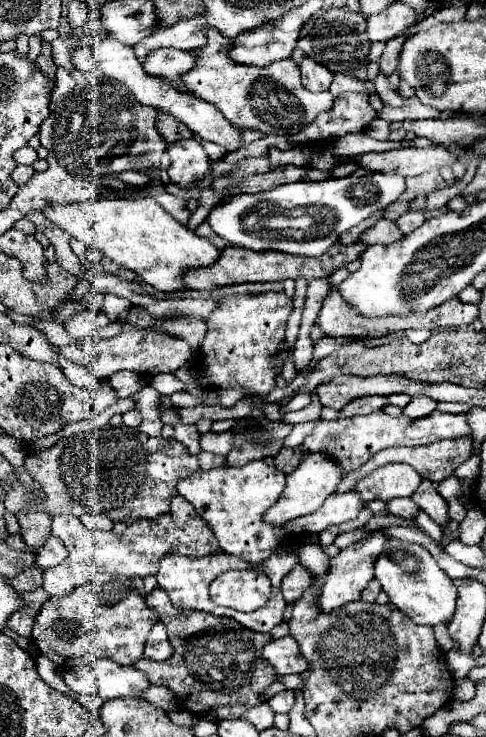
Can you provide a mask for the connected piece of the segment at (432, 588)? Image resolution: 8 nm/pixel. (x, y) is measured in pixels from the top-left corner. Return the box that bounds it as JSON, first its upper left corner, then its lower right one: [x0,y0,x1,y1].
[374,540,458,626]

